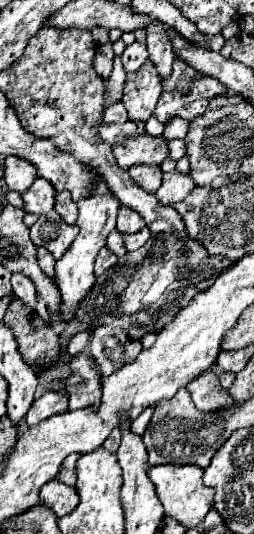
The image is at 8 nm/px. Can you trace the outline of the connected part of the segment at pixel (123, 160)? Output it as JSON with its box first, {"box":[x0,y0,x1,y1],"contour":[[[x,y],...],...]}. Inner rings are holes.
{"box":[112,137,168,169],"contour":[[[132,137],[132,141],[124,141],[112,147],[114,157],[122,169],[130,169],[132,165],[160,165],[168,157],[168,145],[162,137]]]}

